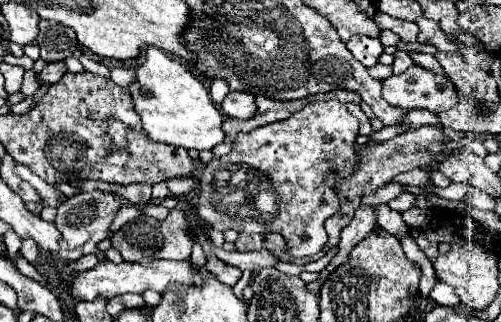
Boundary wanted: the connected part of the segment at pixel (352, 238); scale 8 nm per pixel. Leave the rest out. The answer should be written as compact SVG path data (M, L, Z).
M360 206L352 218L352 222L342 230L342 238L340 238L340 244L338 244L338 254L334 256L334 260L320 272L320 280L314 284L310 282L308 284L308 290L310 292L318 292L318 288L322 286L322 282L326 280L326 276L338 268L340 264L344 264L348 260L348 254L350 250L364 238L368 236L368 232L372 232L376 226L376 206Z

